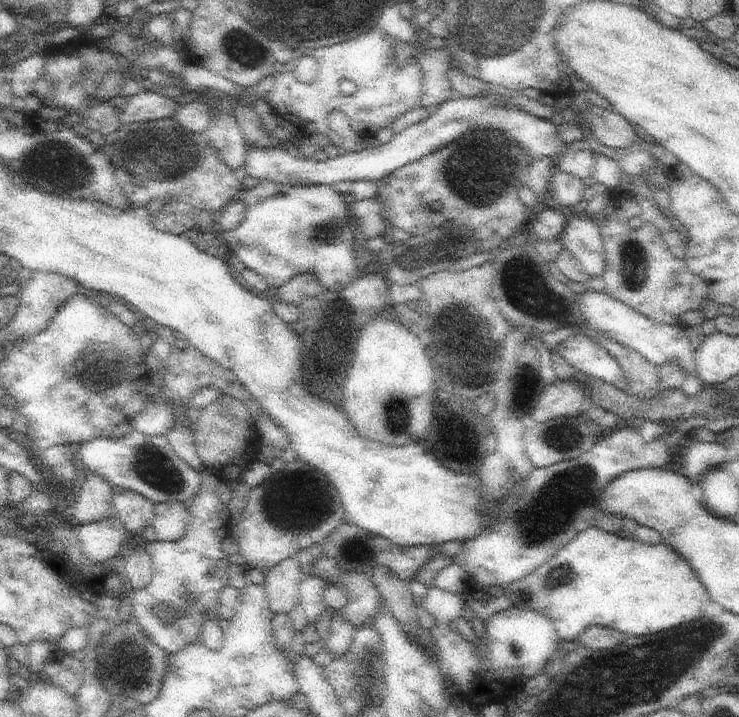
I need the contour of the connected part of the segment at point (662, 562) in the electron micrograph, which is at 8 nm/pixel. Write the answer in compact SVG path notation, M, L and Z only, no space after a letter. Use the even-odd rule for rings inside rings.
M588 527L586 530L580 532L572 542L569 542L564 548L561 548L560 552L558 552L554 558L551 558L539 569L536 569L536 572L532 571L527 577L508 583L503 588L503 594L512 601L514 607L521 608L522 610L532 610L546 615L551 620L552 626L556 629L558 636L560 636L564 642L566 642L566 640L568 640L568 642L578 641L583 635L583 632L594 625L608 627L632 637L651 635L652 633L675 629L676 627L682 626L684 623L691 623L692 621L704 617L704 605L711 599L700 577L692 570L688 561L684 560L684 557L680 556L670 545L666 544L666 542L665 544L658 543L657 545L649 545L640 542L632 535L621 538L618 537L618 535L596 527Z

